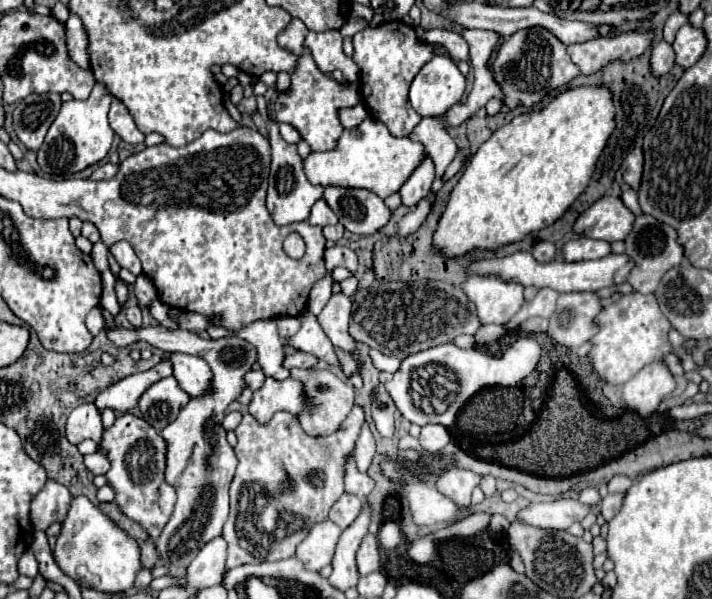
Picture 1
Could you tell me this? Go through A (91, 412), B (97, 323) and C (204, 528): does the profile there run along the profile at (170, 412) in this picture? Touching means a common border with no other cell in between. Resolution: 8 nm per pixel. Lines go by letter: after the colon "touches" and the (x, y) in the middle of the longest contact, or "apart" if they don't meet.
A: apart
B: apart
C: touches (178, 415)

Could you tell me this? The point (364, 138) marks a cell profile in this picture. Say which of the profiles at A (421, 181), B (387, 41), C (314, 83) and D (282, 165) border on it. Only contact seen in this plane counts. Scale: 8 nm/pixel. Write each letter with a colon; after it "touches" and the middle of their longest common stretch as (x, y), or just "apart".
A: touches (411, 172)
B: touches (388, 127)
C: touches (331, 148)
D: touches (308, 178)

